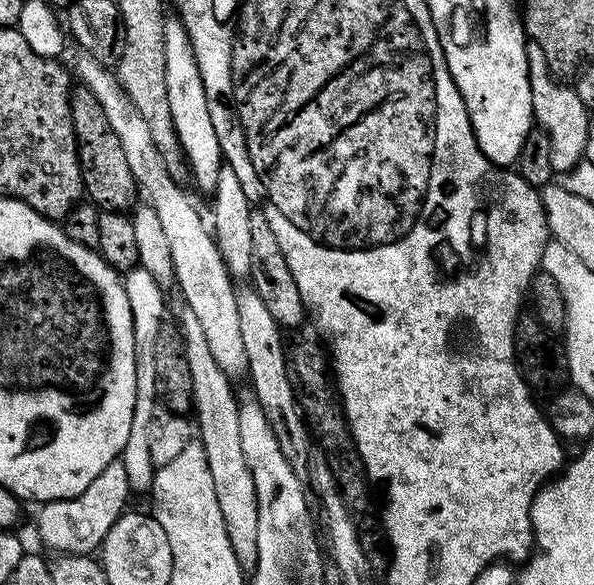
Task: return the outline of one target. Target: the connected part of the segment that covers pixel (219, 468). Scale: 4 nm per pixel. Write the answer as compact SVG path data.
M180 304L179 307L175 319L186 343L186 360L189 361L190 376L193 377L193 409L195 414L197 413L197 431L198 434L199 431L201 433L199 440L206 452L209 489L224 515L225 529L237 561L243 569L251 569L258 560L258 505L252 471L247 465L241 444L239 399L236 399L233 393L230 376L220 369L209 350L209 345L206 344L201 321L186 304Z

